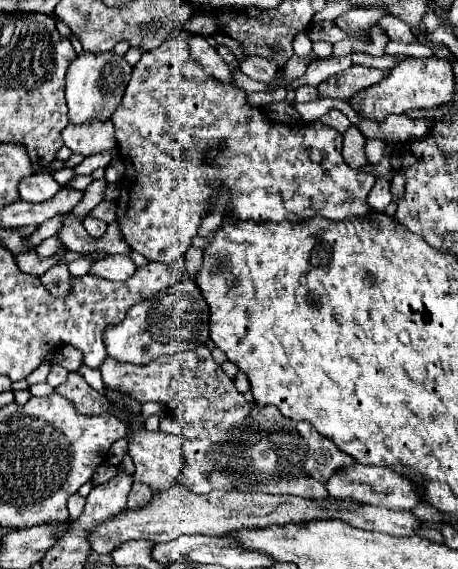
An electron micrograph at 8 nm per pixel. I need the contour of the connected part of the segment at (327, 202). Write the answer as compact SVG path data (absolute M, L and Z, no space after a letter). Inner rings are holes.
M182 30L178 34L176 40L168 40L164 42L160 48L156 48L154 52L146 52L142 54L140 62L132 68L132 76L126 88L126 94L118 106L118 110L114 112L112 124L116 130L116 140L118 140L118 154L126 166L126 172L120 180L120 196L116 202L116 224L124 236L124 240L130 244L130 248L134 252L144 254L148 260L152 262L164 262L164 264L174 264L178 262L186 250L190 248L192 238L198 234L200 228L200 220L204 214L210 214L214 210L222 210L222 214L232 214L234 220L252 220L252 222L302 222L302 220L310 220L314 216L324 216L328 220L346 220L346 218L358 218L358 216L368 216L372 212L372 208L368 206L366 198L370 188L374 186L376 178L358 170L352 170L344 158L342 158L342 134L336 132L334 128L322 124L320 120L316 122L292 122L292 124L284 124L284 122L274 122L266 116L264 110L248 104L248 94L238 88L238 86L222 86L220 82L214 82L214 78L210 78L202 66L198 66L198 62L190 56L190 46L188 46L188 38L190 32ZM216 150L216 156L208 162L208 152ZM220 188L228 190L228 200L226 200L226 208L218 208L218 196L220 196Z

